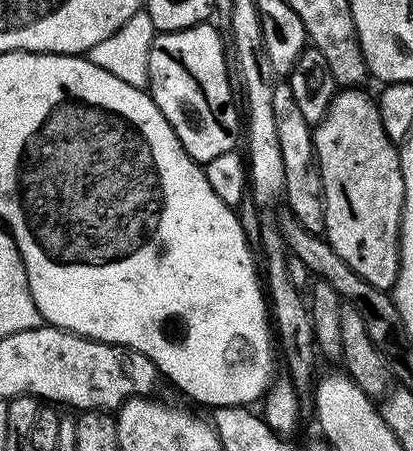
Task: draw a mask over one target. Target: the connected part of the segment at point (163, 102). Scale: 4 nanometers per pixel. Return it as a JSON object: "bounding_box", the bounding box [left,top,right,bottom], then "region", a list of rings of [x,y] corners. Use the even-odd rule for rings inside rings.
{"bounding_box":[148,21,243,164],"region":[[[206,21],[203,23],[196,23],[193,27],[188,27],[182,31],[162,31],[154,34],[153,44],[151,45],[151,53],[149,54],[149,85],[148,93],[150,97],[155,101],[155,105],[159,109],[159,113],[163,113],[163,117],[167,117],[167,121],[171,125],[173,132],[179,137],[179,141],[183,145],[183,149],[190,155],[194,161],[199,164],[207,164],[211,161],[215,161],[215,157],[220,157],[221,154],[227,153],[228,151],[237,151],[239,145],[237,145],[237,138],[239,140],[243,135],[243,119],[239,114],[239,105],[233,101],[233,87],[229,84],[229,69],[231,73],[231,67],[228,63],[225,64],[225,49],[227,53],[227,43],[221,35],[212,27],[212,22]]]}

